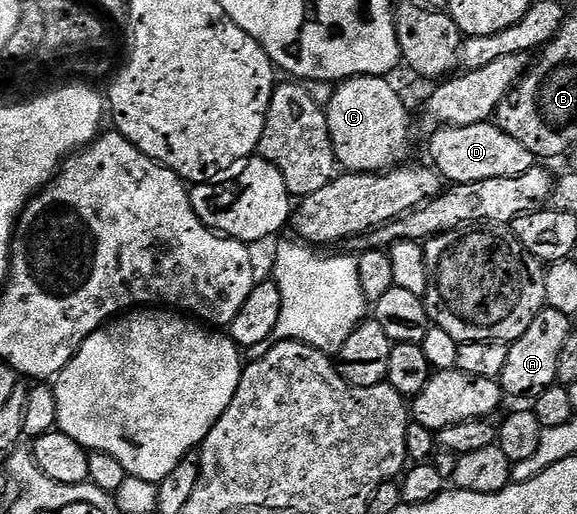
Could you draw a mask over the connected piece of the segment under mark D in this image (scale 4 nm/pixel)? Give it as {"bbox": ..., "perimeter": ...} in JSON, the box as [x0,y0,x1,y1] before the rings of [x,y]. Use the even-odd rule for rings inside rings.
{"bbox":[429,121,536,185],"perimeter":[[[481,121],[475,125],[444,125],[435,130],[430,137],[429,160],[433,168],[437,169],[450,185],[480,183],[484,179],[512,179],[516,175],[524,175],[524,171],[535,168],[536,158],[532,155],[532,151],[528,151],[524,143],[512,139],[512,135],[508,135],[496,123]]]}

